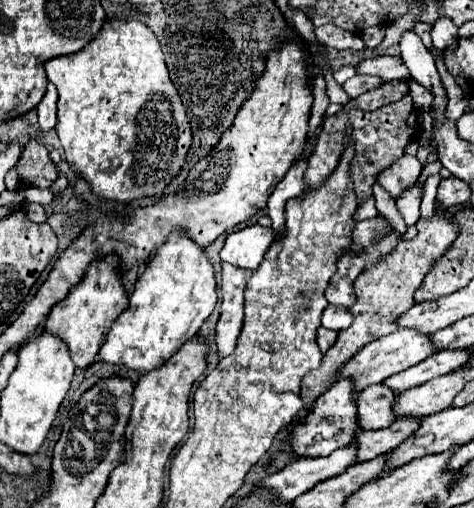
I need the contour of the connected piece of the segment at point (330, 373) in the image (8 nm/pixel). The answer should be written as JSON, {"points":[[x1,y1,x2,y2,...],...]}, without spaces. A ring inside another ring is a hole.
{"points":[[436,207,432,219,420,219,416,227,418,235,412,241,400,241,398,247,380,265,364,269,362,275,356,279,356,303,350,307,350,313,354,317,352,327,338,331,338,339,324,355,322,367,302,379,302,401,306,411,310,411,314,407,314,401,340,379,342,365,346,365,350,357,354,357,366,343,378,339,380,335,388,335,398,327,398,317,414,305,414,291,422,285,426,273,430,273,430,269,434,267,434,261,438,261,438,257,442,257,442,253,446,253,446,249,450,249,452,241,458,237,458,229,456,225,452,225,452,219,440,217,440,207]]}

